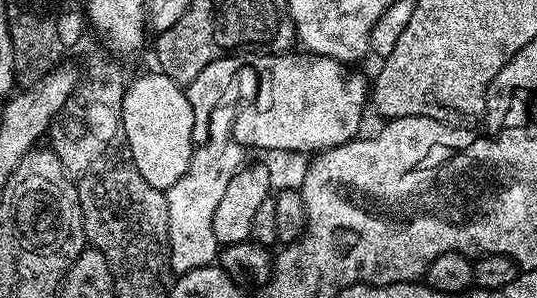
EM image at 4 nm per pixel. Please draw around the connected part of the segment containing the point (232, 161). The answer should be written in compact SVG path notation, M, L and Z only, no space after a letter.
M227 130L218 131L193 150L186 173L182 173L182 177L178 177L178 181L174 181L174 185L166 192L170 213L168 261L177 276L194 269L211 267L217 262L214 209L218 209L218 201L222 201L226 185L230 185L230 181L234 181L236 174L246 165L245 148L238 146Z

